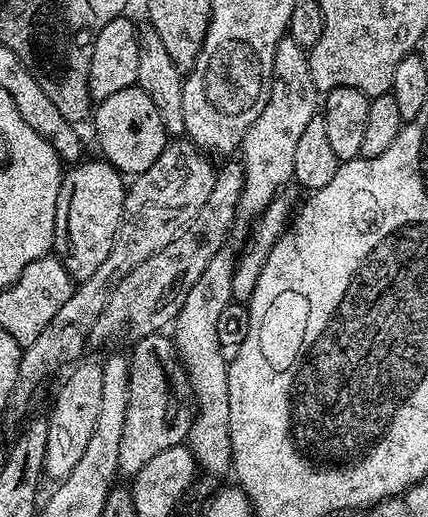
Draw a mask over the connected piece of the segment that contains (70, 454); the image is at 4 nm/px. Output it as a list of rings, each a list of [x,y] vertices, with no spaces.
[[[82,362],[82,367],[74,366],[65,384],[57,391],[57,400],[53,403],[53,411],[48,412],[49,432],[47,433],[47,453],[45,454],[45,475],[53,481],[64,479],[79,457],[83,457],[83,449],[87,449],[87,441],[91,438],[91,429],[95,429],[95,417],[99,417],[99,397],[103,389],[103,373],[95,362]]]

